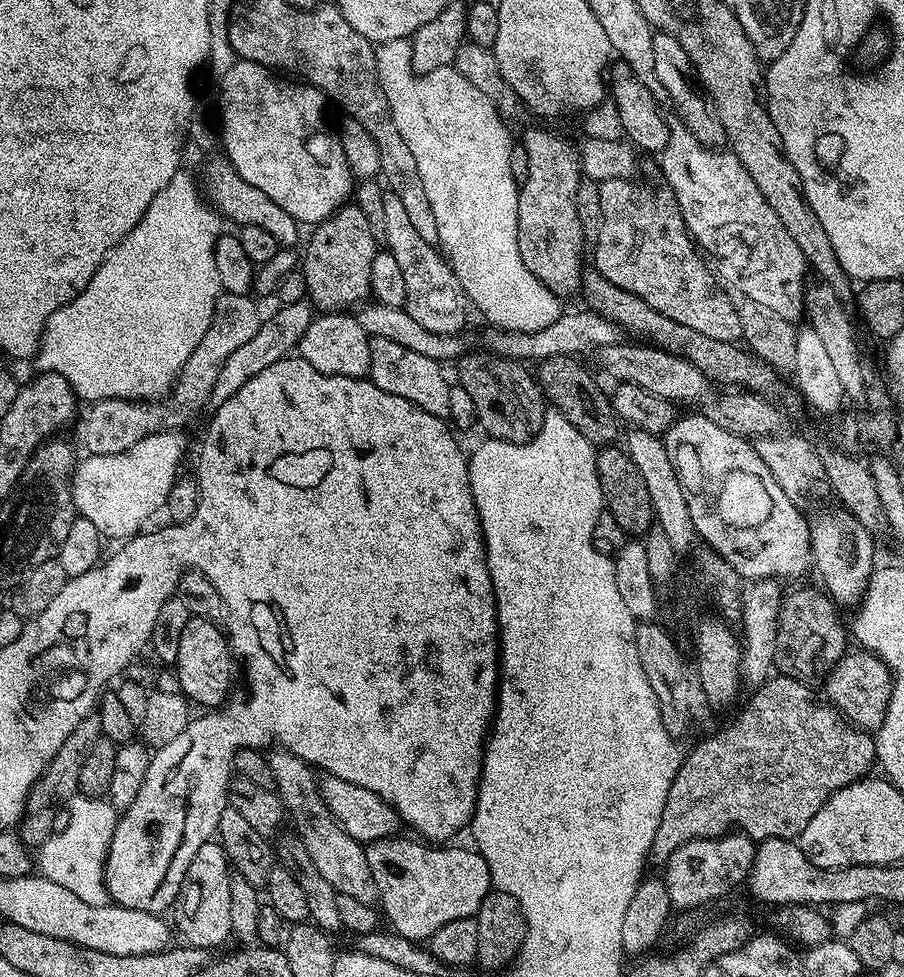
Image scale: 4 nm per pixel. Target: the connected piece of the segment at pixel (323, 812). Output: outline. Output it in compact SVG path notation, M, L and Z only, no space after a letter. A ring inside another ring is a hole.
M272 751L267 753L267 758L270 770L274 770L275 791L284 803L285 813L290 820L292 816L292 824L296 827L295 835L303 844L306 854L310 854L310 862L314 862L318 874L322 874L322 878L326 878L326 882L330 882L330 886L334 886L339 895L375 905L380 895L374 882L374 874L370 874L370 862L366 862L365 845L350 838L350 834L346 834L346 830L342 830L340 823L328 813L328 807L320 797L316 785L318 776L312 765L295 756L293 752Z

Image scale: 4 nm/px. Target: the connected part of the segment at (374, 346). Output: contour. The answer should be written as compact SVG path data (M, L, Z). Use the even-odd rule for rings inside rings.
M373 336L370 339L370 370L368 376L373 384L378 386L378 390L386 390L386 394L398 394L398 398L406 398L406 402L414 402L414 406L418 406L422 410L426 410L426 414L434 414L435 416L444 418L448 415L448 403L450 402L450 381L444 377L441 361L434 358L426 358L426 354L414 354L414 350L406 350L406 346L401 346L398 342L390 342L390 338L378 338Z

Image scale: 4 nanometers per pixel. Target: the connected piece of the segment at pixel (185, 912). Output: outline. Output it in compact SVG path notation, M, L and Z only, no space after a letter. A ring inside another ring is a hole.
M209 842L203 844L200 849L198 849L198 854L194 854L194 862L190 862L190 866L186 870L186 874L182 878L182 886L178 890L178 894L176 895L176 902L174 905L174 913L176 912L176 924L174 920L174 928L177 933L180 932L184 935L183 943L190 948L202 948L205 950L213 950L212 948L216 948L219 944L224 944L227 940L230 940L232 936L232 927L230 926L230 882L232 881L233 873L230 871L230 865L228 862L228 856L224 853L224 848L218 842Z

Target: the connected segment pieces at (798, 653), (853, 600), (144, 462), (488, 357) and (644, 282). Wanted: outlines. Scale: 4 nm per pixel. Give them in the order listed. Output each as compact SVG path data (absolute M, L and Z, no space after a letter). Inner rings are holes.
M804 588L785 599L780 605L780 621L776 631L776 662L775 667L781 673L796 673L801 677L820 676L832 671L840 660L849 651L850 636L846 626L840 622L837 605L823 591L810 592Z
M835 506L829 512L820 512L816 517L811 517L808 533L812 539L811 567L816 568L820 575L823 591L837 605L859 605L864 599L868 583L874 569L877 567L876 544L873 533L868 532L854 517L841 506Z
M180 430L168 431L150 434L118 454L97 452L77 463L72 471L72 501L79 519L94 522L101 537L109 536L115 542L130 540L145 531L144 523L167 505L170 486L181 475L180 463L188 448L188 440Z
M469 350L455 365L459 387L470 394L474 402L479 427L488 431L493 440L505 440L511 444L525 444L538 434L544 421L546 401L535 375L527 372L519 360L496 356L487 350Z
M632 178L599 181L602 230L598 230L598 238L594 242L595 271L600 272L602 278L612 282L614 286L626 290L658 310L658 314L666 314L666 318L674 318L674 322L682 322L682 326L690 326L690 330L698 330L698 334L706 334L706 338L737 343L742 337L742 318L738 318L738 310L734 310L731 295L720 289L715 274L704 265L705 257L685 226L680 207L667 191L651 192L650 189L635 184L636 182Z

